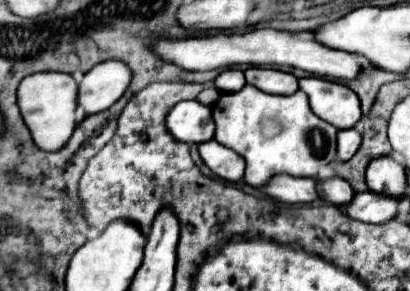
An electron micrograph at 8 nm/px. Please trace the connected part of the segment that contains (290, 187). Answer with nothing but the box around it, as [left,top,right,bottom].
[261,175,319,203]

